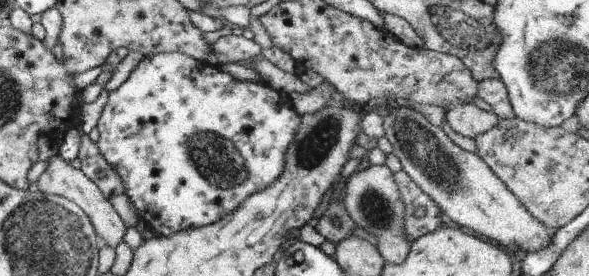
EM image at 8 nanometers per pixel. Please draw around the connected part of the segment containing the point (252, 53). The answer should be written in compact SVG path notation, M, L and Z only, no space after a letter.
M224 31L217 37L217 42L212 46L216 54L226 56L231 62L239 63L241 60L255 59L262 56L262 47L253 38L243 35L234 35Z

